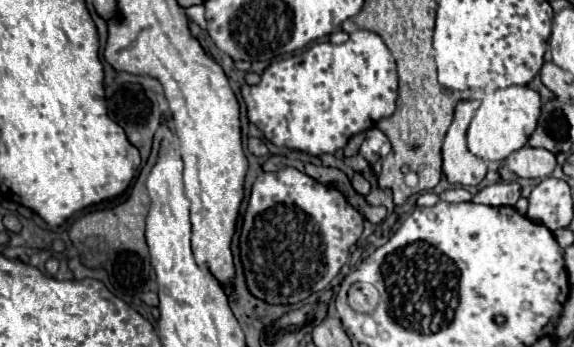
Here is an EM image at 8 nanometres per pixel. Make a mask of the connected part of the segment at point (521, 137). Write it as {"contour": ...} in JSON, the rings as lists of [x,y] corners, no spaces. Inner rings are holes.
{"contour":[[[505,87],[497,89],[491,95],[487,95],[481,103],[481,107],[475,111],[471,125],[467,129],[467,147],[469,151],[483,159],[483,161],[503,161],[507,159],[513,151],[521,149],[527,145],[531,133],[537,127],[541,111],[541,99],[539,93],[529,89],[529,87]]]}

